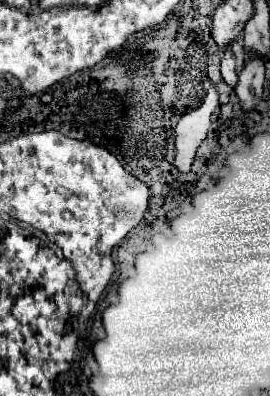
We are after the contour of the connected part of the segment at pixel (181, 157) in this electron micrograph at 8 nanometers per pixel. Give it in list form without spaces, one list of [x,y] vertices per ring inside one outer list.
[[[209,88],[201,108],[187,112],[175,126],[175,168],[179,172],[189,172],[195,152],[199,144],[205,140],[209,124],[211,124],[211,114],[217,106],[217,90]]]

